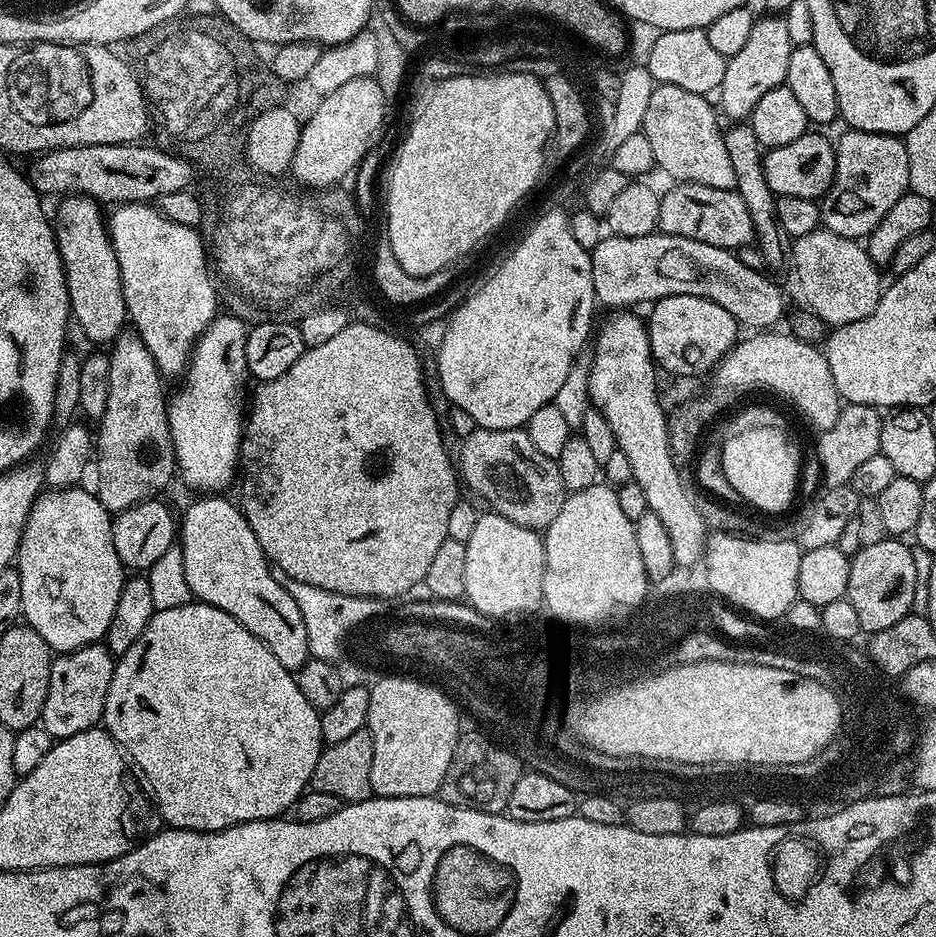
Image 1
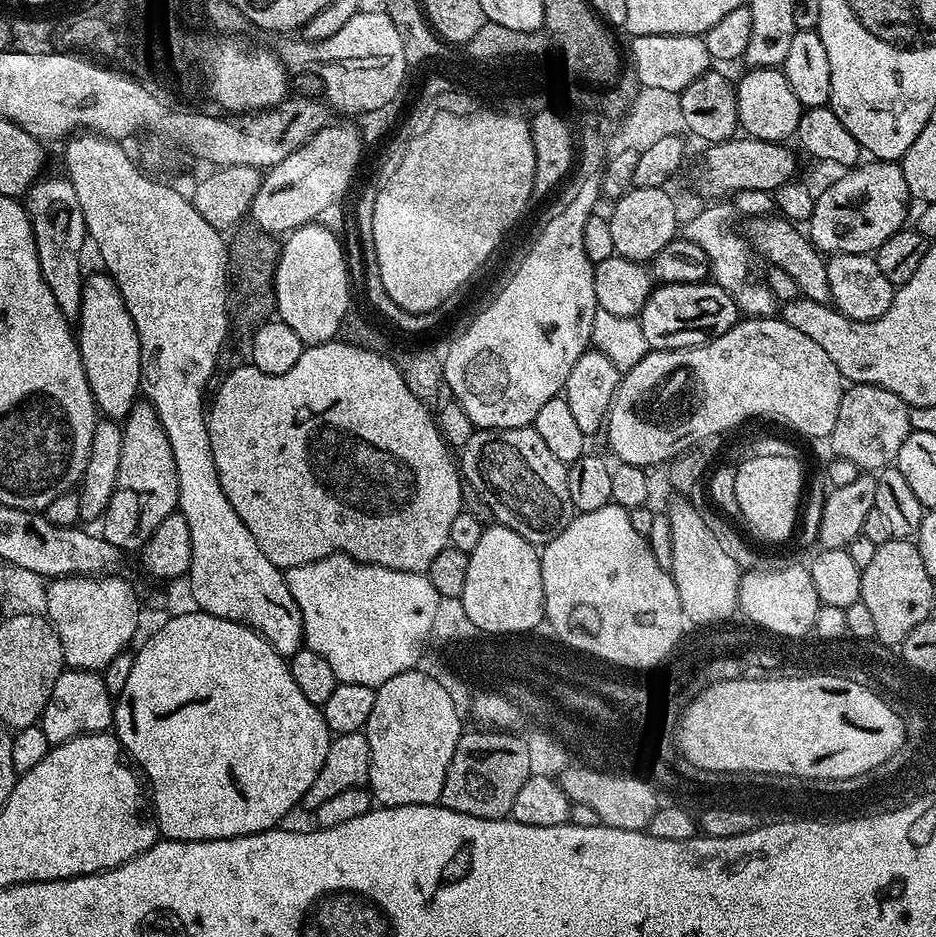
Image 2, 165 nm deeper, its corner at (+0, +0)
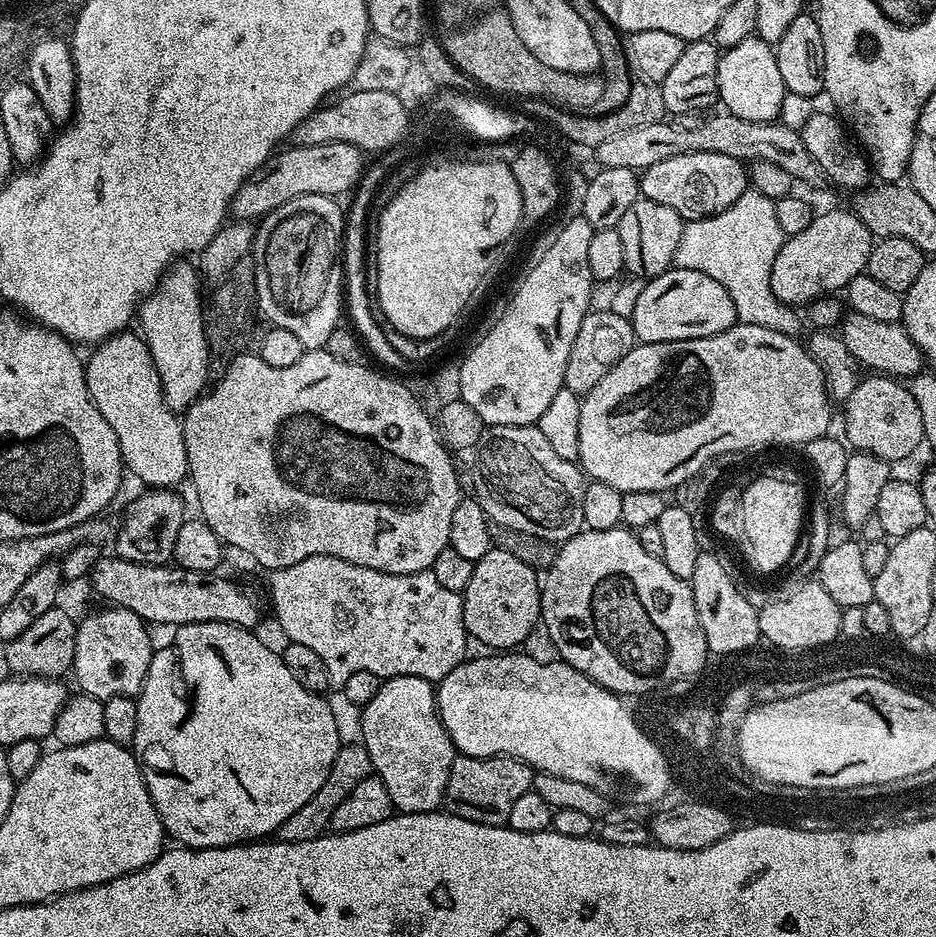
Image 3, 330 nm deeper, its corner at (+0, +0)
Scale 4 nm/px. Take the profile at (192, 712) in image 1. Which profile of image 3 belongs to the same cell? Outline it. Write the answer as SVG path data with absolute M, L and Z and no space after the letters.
M194 622L181 624L175 629L172 641L165 648L157 647L152 654L152 661L144 679L139 696L135 697L138 706L138 730L134 730L134 742L131 747L140 761L140 773L148 787L152 805L158 810L165 833L172 836L177 845L185 848L228 848L231 844L247 844L260 842L271 837L294 810L306 806L314 794L318 794L322 782L326 782L326 774L330 774L330 766L334 766L334 758L342 743L340 728L336 725L336 716L330 705L324 701L323 695L306 690L292 677L286 666L283 655L276 652L268 644L263 644L255 635L255 631L240 628L237 624L226 622Z

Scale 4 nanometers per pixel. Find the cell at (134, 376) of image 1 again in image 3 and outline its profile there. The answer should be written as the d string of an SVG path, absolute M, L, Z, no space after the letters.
M148 488L129 506L124 521L119 521L114 537L115 551L130 562L167 565L172 560L174 538L178 538L178 530L182 530L185 519L184 504L176 490Z

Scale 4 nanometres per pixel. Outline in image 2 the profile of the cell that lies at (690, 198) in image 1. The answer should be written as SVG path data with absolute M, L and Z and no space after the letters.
M779 214L758 216L749 219L747 224L746 239L757 257L765 256L771 267L786 270L786 274L790 274L790 278L798 282L800 296L803 299L813 300L819 304L827 304L831 301L830 278L826 278L828 262L825 253L819 252L813 246L811 239L797 225Z

